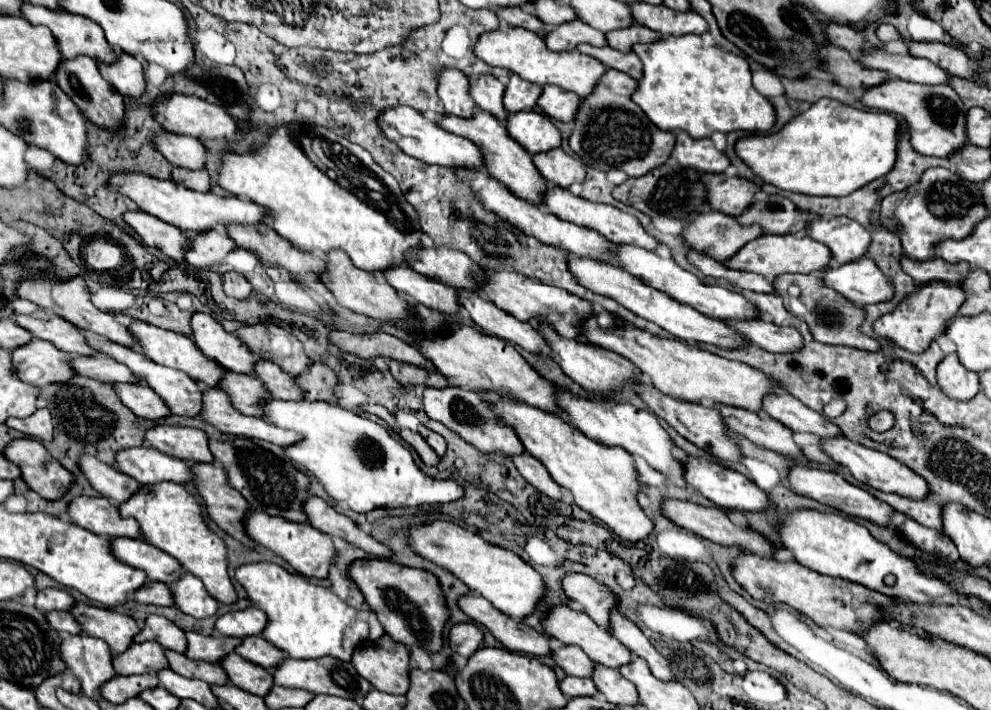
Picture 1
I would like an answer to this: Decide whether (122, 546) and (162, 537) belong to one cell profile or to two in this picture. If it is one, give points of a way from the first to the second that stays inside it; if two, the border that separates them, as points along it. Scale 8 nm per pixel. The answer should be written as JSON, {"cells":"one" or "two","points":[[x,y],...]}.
{"cells":"two","points":[[143,539],[154,545],[154,547],[165,551],[174,559],[177,559],[178,563],[182,565],[183,570]]}

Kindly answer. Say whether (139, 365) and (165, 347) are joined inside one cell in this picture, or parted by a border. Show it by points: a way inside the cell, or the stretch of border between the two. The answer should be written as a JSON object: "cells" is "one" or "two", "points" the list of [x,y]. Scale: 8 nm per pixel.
{"cells":"two","points":[[150,359],[160,365],[183,371],[189,375],[189,378],[201,383],[203,386]]}

